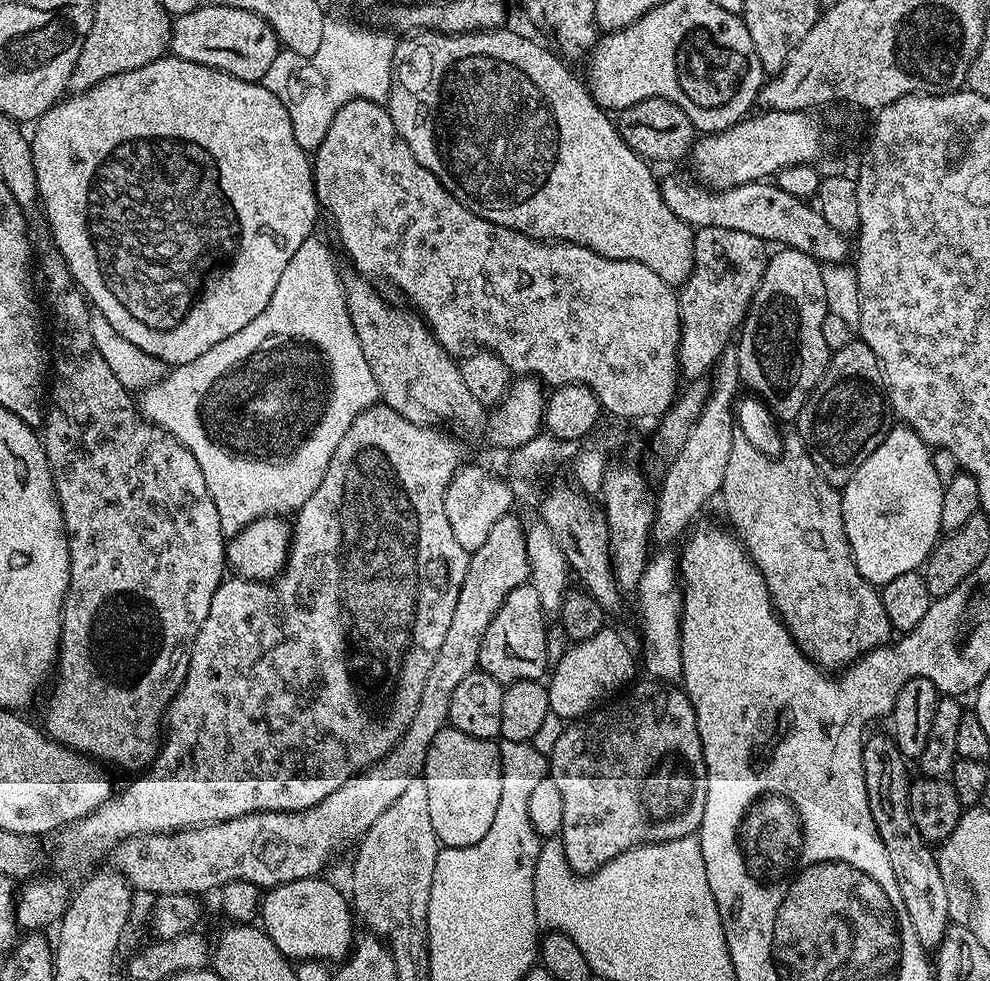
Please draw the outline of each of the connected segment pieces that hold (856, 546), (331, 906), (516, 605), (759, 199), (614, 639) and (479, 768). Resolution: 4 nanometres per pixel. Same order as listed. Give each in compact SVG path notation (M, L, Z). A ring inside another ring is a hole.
M889 427L882 446L842 485L842 522L852 561L866 582L883 586L901 574L923 569L941 539L944 483L934 471L932 452L913 428Z
M311 876L305 880L295 880L269 888L263 893L258 920L264 933L282 950L282 954L293 962L299 960L348 959L354 943L352 920L354 909L349 897L344 896L325 878Z
M531 582L510 590L482 638L479 671L490 674L490 678L505 686L519 680L543 681L550 668L548 628L544 619L542 598L538 598L538 590L534 590Z
M688 180L663 181L660 193L666 206L670 206L670 210L674 210L674 214L682 218L682 222L692 225L693 229L742 230L742 234L754 234L754 238L759 240L777 240L777 245L802 250L802 254L811 254L824 266L843 264L849 259L849 241L838 230L834 230L834 226L830 226L811 203L786 193L775 182L757 182L713 190Z
M605 628L594 638L577 641L570 647L557 666L555 663L547 683L550 711L565 720L581 719L595 711L631 683L636 668L638 670L625 640L611 628Z
M445 726L430 744L422 779L426 782L426 795L429 797L430 822L433 823L435 836L443 847L461 848L474 845L486 836L494 822L495 811L498 810L502 796L500 750L493 741L471 738L457 728Z

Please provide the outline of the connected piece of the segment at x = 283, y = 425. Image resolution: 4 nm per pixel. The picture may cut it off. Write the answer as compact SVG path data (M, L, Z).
M301 254L286 265L286 270L282 270L282 278L278 278L278 286L274 286L274 295L270 298L266 310L262 310L262 314L258 314L258 318L254 318L254 322L250 322L247 326L242 326L242 330L238 330L238 334L230 334L230 338L222 338L222 342L218 342L218 346L210 346L210 350L206 350L206 354L198 354L198 358L194 358L194 362L175 365L157 384L151 384L149 388L145 388L139 393L138 407L141 416L145 420L156 424L162 430L166 430L174 438L178 438L178 442L182 442L182 446L186 446L186 450L190 450L190 454L194 454L194 458L198 458L198 466L202 466L202 478L206 478L206 486L214 498L214 507L218 510L218 518L222 522L222 530L224 531L225 537L231 538L237 536L243 528L250 526L250 522L254 522L258 518L292 514L301 508L306 502L306 498L310 498L314 494L314 490L318 490L318 486L322 486L322 478L326 478L326 466L330 466L330 458L334 458L334 450L338 450L338 442L342 442L342 434L346 434L346 430L350 430L350 426L354 422L354 418L358 418L358 414L362 414L367 408L372 407L379 400L380 390L378 388L378 382L374 380L374 373L370 370L370 362L366 362L366 354L362 354L362 342L358 342L358 334L354 332L354 322L350 322L350 314L346 306L344 286L341 277L336 277L328 269L328 260L326 257Z

